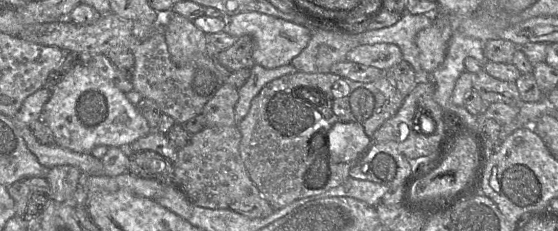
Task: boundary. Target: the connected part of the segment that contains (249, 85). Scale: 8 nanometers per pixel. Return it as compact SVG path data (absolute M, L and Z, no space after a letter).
M255 63L250 69L249 78L245 84L238 89L239 99L235 107L237 124L246 117L253 99L259 94L267 83L282 76L296 73L297 71L298 70L292 64L267 69Z

